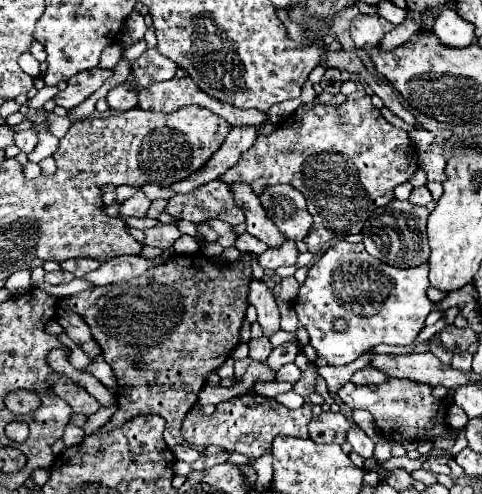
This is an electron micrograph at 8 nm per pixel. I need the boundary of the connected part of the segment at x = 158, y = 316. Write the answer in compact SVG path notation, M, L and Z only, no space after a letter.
M249 252L241 254L239 260L215 260L201 254L185 254L173 256L153 268L149 268L139 278L99 286L93 290L85 290L81 294L71 296L65 304L83 316L89 324L95 342L101 346L103 358L113 368L119 388L117 402L119 410L111 416L111 420L99 430L119 428L127 420L133 420L139 414L159 414L165 418L165 442L169 448L183 442L181 424L187 412L197 404L197 394L205 386L207 374L215 372L233 348L241 342L239 328L245 318L245 310L249 306L249 284L251 276L251 256Z

